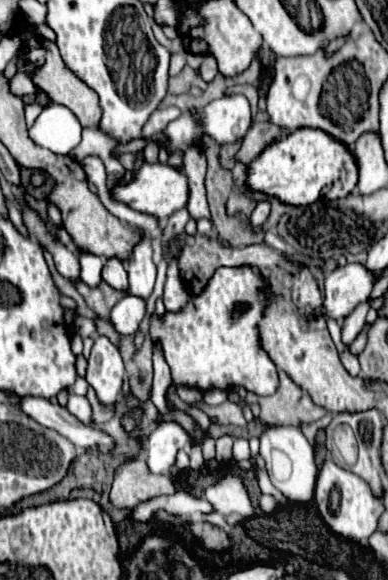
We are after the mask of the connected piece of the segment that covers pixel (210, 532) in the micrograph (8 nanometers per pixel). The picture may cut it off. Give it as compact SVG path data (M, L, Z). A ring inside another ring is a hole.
M189 522L189 526L191 526L193 536L197 536L203 542L203 546L209 548L209 550L225 550L225 548L231 546L227 532L221 530L221 528L215 528L207 522L197 522L197 524Z

